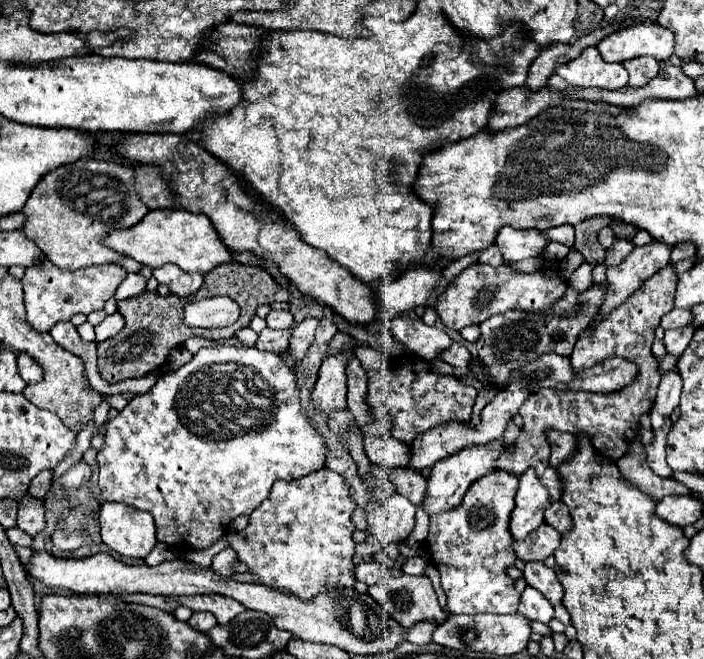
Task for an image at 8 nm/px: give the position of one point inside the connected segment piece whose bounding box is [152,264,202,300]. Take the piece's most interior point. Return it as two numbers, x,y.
184,284

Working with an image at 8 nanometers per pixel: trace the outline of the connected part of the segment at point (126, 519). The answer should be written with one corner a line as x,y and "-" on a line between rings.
102,502
100,534
102,542
120,556
144,558
156,546
156,528
150,512
140,512
126,504

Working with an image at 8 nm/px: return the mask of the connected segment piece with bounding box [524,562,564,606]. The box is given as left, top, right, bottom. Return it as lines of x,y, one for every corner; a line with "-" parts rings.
526,562
524,578
526,578
526,582
528,582
530,586
538,588
552,606
562,604
564,588
562,588
562,584
558,582
554,570
548,568
548,566
544,566
544,562

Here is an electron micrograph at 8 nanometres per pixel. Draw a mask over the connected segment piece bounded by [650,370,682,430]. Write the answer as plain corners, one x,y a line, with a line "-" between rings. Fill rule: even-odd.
670,370
662,376
660,386
658,386
658,396
656,396
656,404
650,412
650,420
652,420
652,428
658,430
664,422
664,418
668,418
672,414
672,410
678,406
680,402
680,392
682,392
682,380
680,380
680,372
678,370

